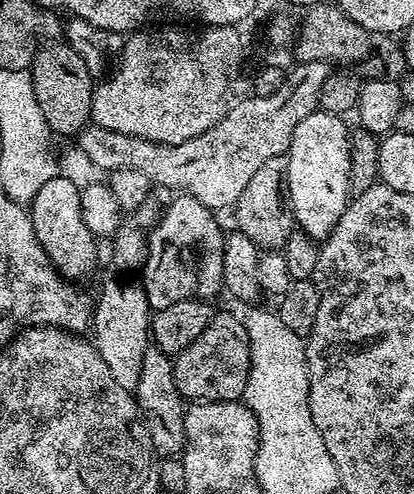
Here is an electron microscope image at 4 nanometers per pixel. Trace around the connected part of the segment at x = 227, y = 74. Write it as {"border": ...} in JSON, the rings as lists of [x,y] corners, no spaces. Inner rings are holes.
{"border":[[[228,24],[201,26],[196,29],[198,32],[184,32],[173,27],[177,26],[161,26],[158,32],[138,30],[126,39],[129,41],[122,52],[120,49],[115,71],[93,89],[91,120],[96,127],[119,130],[119,134],[147,138],[156,144],[182,144],[206,132],[220,116],[225,115],[225,95],[245,52],[238,29]]]}

